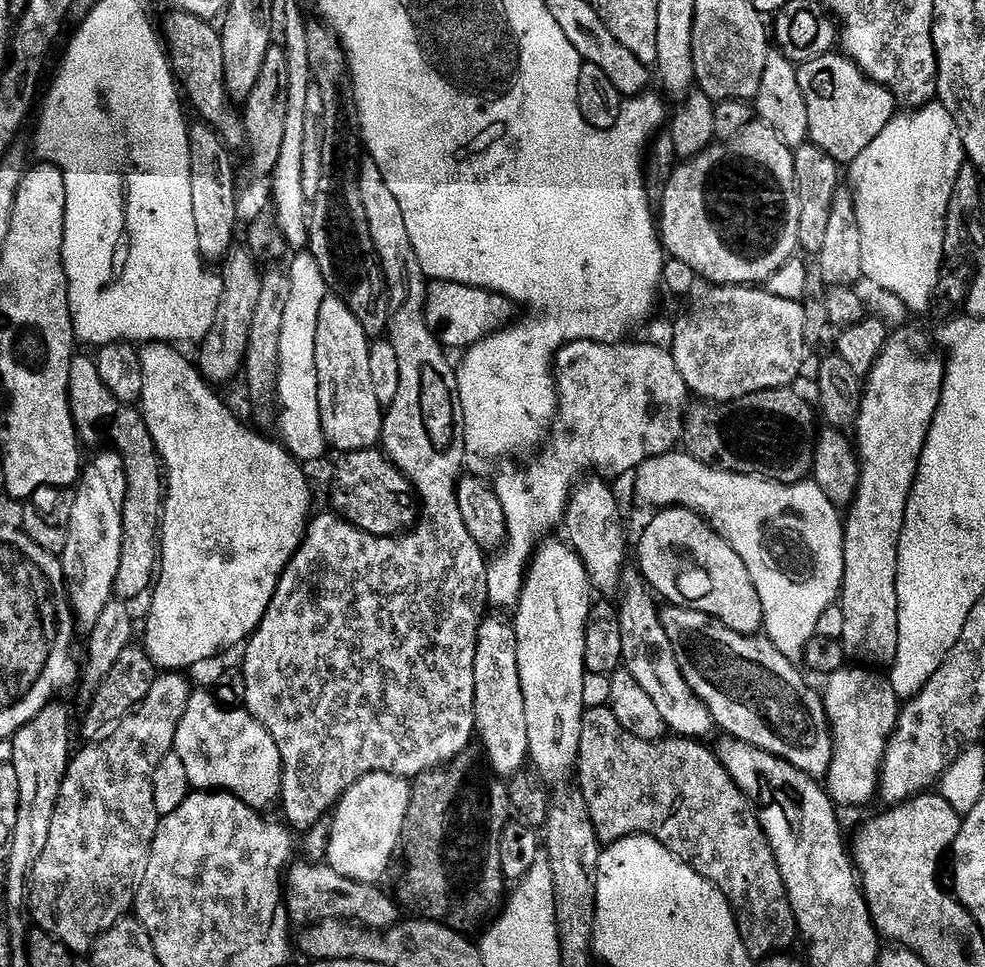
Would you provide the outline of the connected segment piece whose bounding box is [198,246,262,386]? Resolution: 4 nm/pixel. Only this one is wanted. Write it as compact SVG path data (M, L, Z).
M234 246L222 261L219 269L220 277L220 301L218 302L218 314L214 318L214 326L210 334L199 345L200 360L198 367L200 375L213 386L228 384L237 375L241 375L244 367L244 359L248 350L250 338L250 325L254 323L254 306L258 306L258 293L261 289L261 269L258 261L251 251L244 246Z

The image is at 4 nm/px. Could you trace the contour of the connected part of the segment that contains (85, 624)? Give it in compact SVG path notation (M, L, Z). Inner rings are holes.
M85 467L75 489L74 514L70 514L70 534L66 538L66 550L62 553L64 581L68 584L68 599L72 601L72 611L79 631L90 634L102 615L102 610L114 598L118 562L122 562L122 514L124 505L121 497L112 493L112 484L96 468Z

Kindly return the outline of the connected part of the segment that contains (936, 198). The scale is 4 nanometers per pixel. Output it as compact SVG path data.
M933 102L924 105L923 108L909 111L904 115L908 116L903 116L903 114L893 116L892 121L886 126L886 130L882 130L882 134L878 134L878 138L874 138L874 142L870 142L870 146L866 146L866 150L862 150L862 154L858 154L856 161L850 165L850 172L852 172L852 181L850 181L850 184L854 189L854 195L856 197L858 230L862 230L863 279L865 281L873 280L882 291L889 292L892 296L897 296L910 311L923 312L924 314L929 311L932 295L936 291L936 283L946 264L944 235L946 234L946 226L948 225L948 207L950 206L950 198L954 194L954 182L958 178L960 171L964 169L966 157L964 155L964 143L960 137L960 132L956 129L954 118L946 111L943 104Z

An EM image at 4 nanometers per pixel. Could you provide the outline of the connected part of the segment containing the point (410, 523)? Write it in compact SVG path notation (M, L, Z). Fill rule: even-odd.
M348 454L336 468L336 489L332 492L332 504L337 513L349 524L375 536L394 536L416 527L420 514L420 501L411 482L398 471L395 464L385 463L380 472L380 484L372 477L376 464L368 458Z

